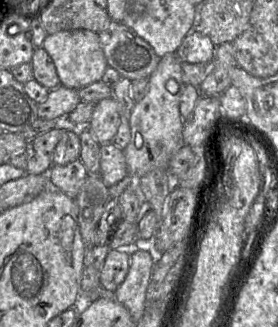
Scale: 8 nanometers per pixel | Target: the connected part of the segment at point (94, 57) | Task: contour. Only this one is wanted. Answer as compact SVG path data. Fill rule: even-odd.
M90 30L59 31L49 34L44 39L42 48L51 57L60 84L67 88L79 90L100 81L108 67L98 33Z

